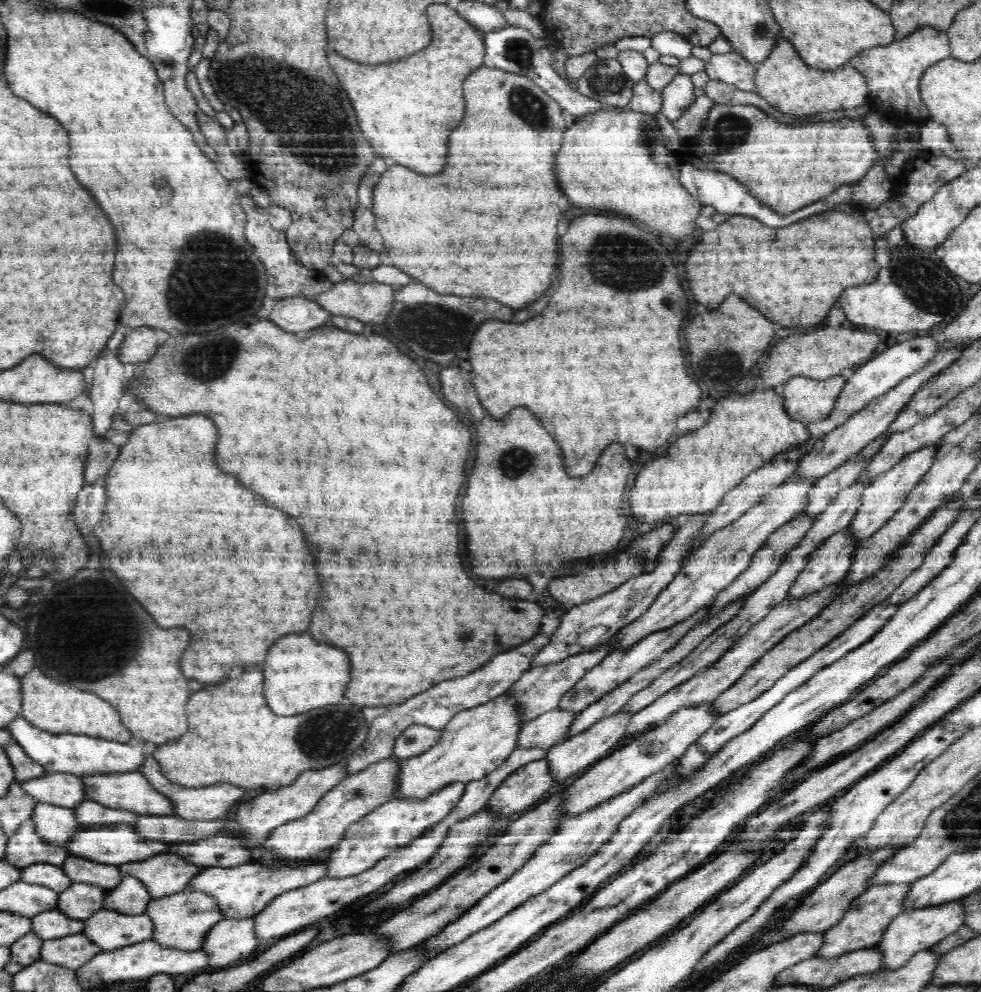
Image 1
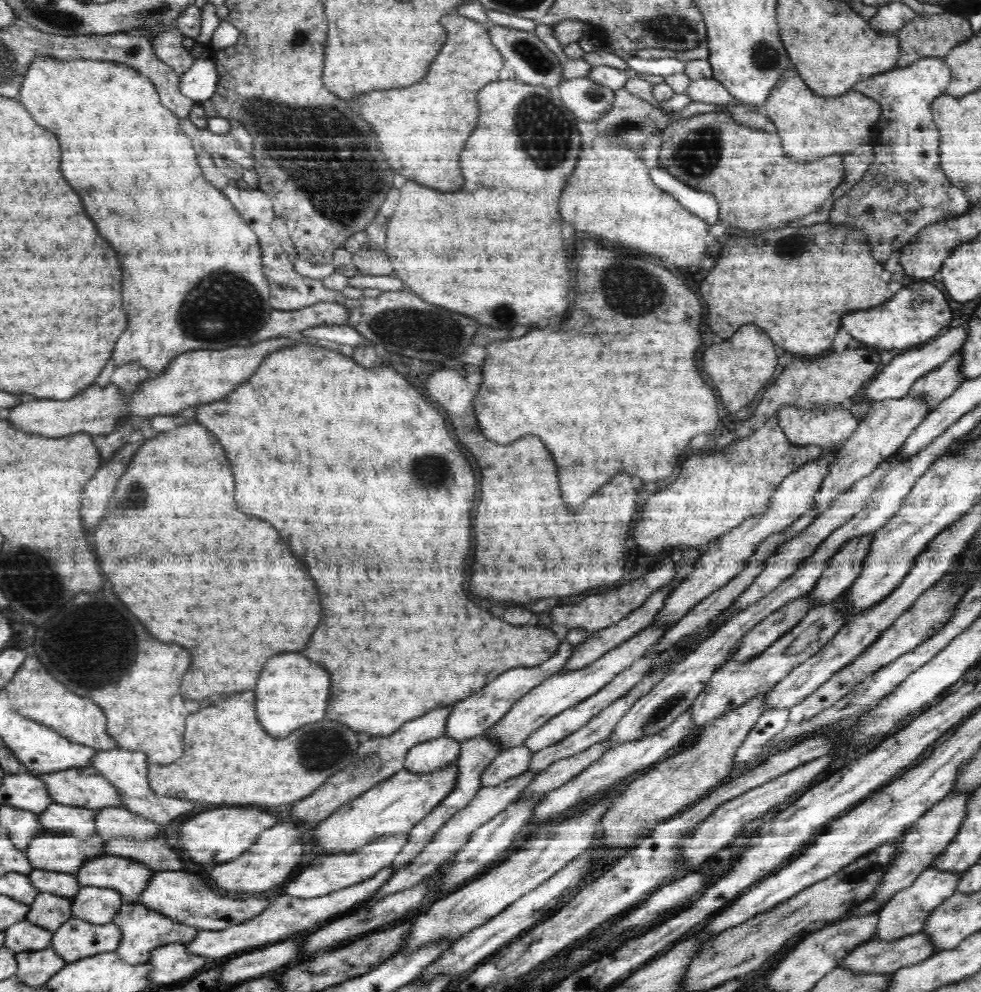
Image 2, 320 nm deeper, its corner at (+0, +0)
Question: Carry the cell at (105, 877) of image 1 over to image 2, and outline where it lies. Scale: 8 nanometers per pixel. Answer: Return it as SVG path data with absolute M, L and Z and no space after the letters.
M36 868L29 872L30 885L39 893L52 892L56 896L73 897L82 888L74 873L54 872L49 869Z

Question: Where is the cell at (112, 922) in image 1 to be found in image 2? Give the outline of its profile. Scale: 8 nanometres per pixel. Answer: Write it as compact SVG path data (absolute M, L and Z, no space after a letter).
M70 917L53 932L50 947L67 963L100 953L112 952L121 943L121 929L117 924L92 924Z

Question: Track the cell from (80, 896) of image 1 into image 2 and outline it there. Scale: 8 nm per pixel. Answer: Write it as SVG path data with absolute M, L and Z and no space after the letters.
M52 892L38 893L38 896L29 905L30 910L26 920L32 924L54 932L72 917L71 897L56 896Z

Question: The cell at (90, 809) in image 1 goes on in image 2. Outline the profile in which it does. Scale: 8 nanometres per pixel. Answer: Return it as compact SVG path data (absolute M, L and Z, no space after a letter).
M54 803L39 816L44 833L74 835L78 838L87 838L96 833L97 812L93 809Z

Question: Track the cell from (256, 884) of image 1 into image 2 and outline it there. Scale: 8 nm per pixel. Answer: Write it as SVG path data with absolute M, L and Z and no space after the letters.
M167 870L154 873L154 878L150 880L150 886L144 892L141 892L140 899L136 899L136 904L145 904L146 908L153 909L154 912L160 912L168 916L170 920L180 924L193 925L194 928L219 931L226 930L234 924L240 924L246 920L258 916L264 912L268 905L266 898L258 898L260 894L250 894L250 898L228 898L200 880L194 874L186 874L186 870Z

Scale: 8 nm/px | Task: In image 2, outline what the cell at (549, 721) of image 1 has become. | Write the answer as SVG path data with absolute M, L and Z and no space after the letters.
M524 745L508 751L502 751L492 760L490 766L482 774L481 784L483 787L496 787L506 780L523 774L530 766L533 754Z

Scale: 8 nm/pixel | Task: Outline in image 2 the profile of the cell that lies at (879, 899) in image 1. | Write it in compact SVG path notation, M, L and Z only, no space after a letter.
M930 866L920 872L914 884L899 890L886 902L878 912L878 928L874 930L874 937L883 941L893 941L908 935L922 933L926 918L934 908L938 908L946 898L950 898L958 888L960 872L939 871Z

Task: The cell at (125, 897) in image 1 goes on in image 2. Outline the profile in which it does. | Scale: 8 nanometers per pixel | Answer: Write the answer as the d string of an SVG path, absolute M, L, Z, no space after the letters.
M82 887L71 900L72 916L92 924L112 922L124 903L117 890L98 887Z

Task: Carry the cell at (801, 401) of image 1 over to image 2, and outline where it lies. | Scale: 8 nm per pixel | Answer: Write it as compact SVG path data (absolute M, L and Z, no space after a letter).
M784 405L776 416L778 425L785 432L786 438L791 444L817 444L825 452L840 450L860 424L858 418L850 412L848 405L831 406L830 409L802 409L798 406Z

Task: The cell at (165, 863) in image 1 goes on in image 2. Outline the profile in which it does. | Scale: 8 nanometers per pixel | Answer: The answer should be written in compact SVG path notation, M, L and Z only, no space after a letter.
M102 854L84 863L75 873L82 887L110 888L121 893L124 903L134 903L150 886L154 872L140 861Z

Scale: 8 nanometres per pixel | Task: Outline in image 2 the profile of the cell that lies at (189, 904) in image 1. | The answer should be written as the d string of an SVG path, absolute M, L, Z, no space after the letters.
M135 902L123 903L112 922L118 925L122 935L121 943L118 948L115 948L115 951L128 964L146 963L154 950L165 947L167 944L189 943L199 930L193 925L180 924L177 921L170 920L168 916L146 908L145 904L136 904Z

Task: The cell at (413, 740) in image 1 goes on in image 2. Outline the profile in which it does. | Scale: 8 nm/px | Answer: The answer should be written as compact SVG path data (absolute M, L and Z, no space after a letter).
M447 736L412 746L406 754L404 769L410 773L428 774L457 761L461 746Z

